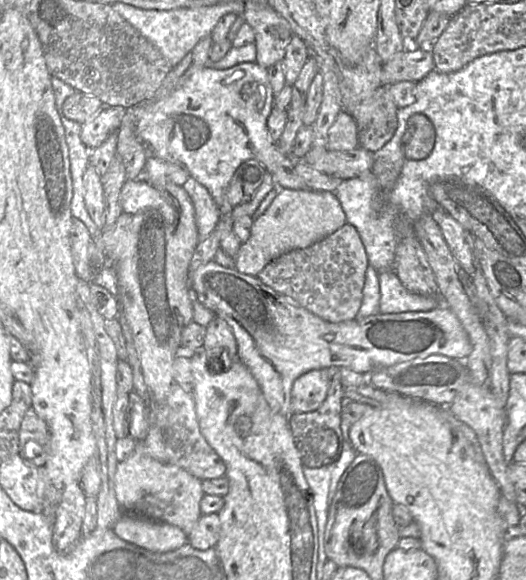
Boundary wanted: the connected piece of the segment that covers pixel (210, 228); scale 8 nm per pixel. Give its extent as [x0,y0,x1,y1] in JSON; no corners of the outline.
[184,177,220,242]

